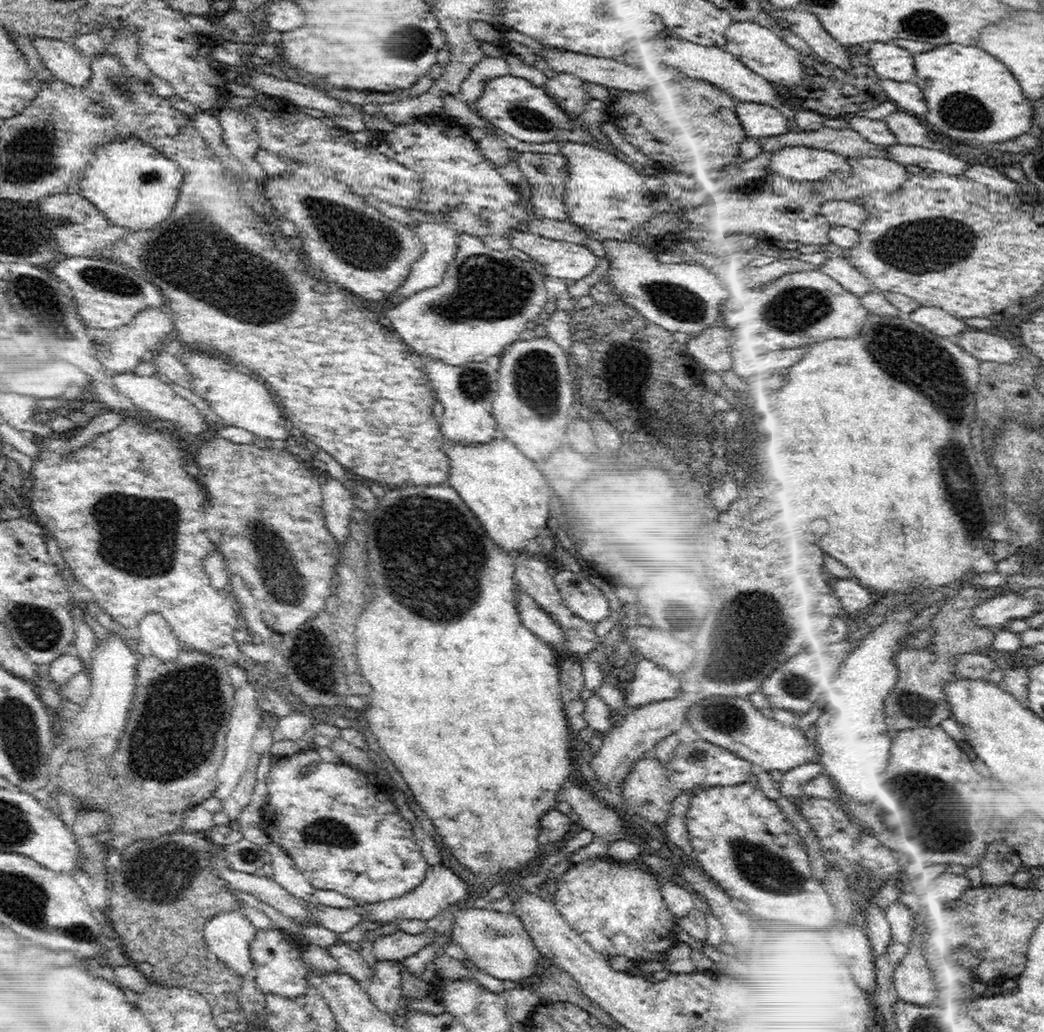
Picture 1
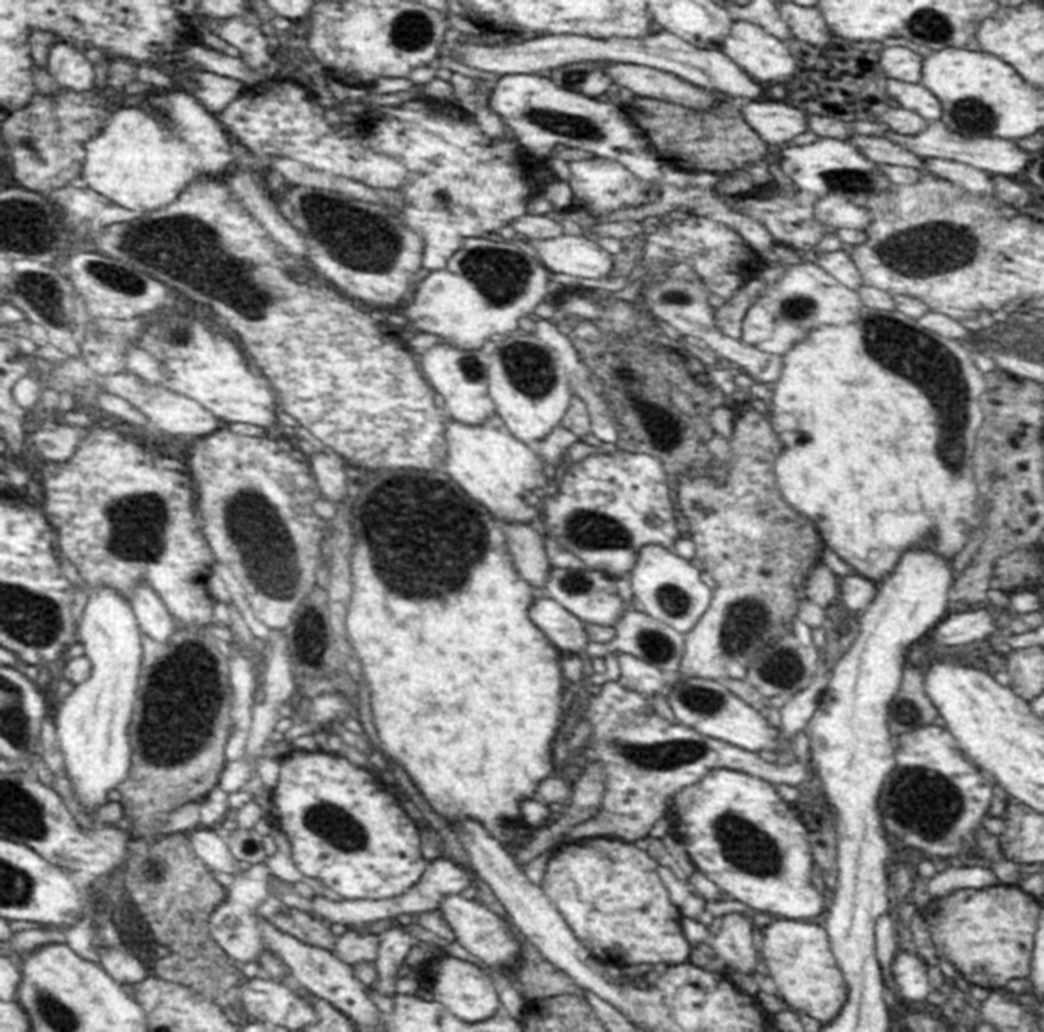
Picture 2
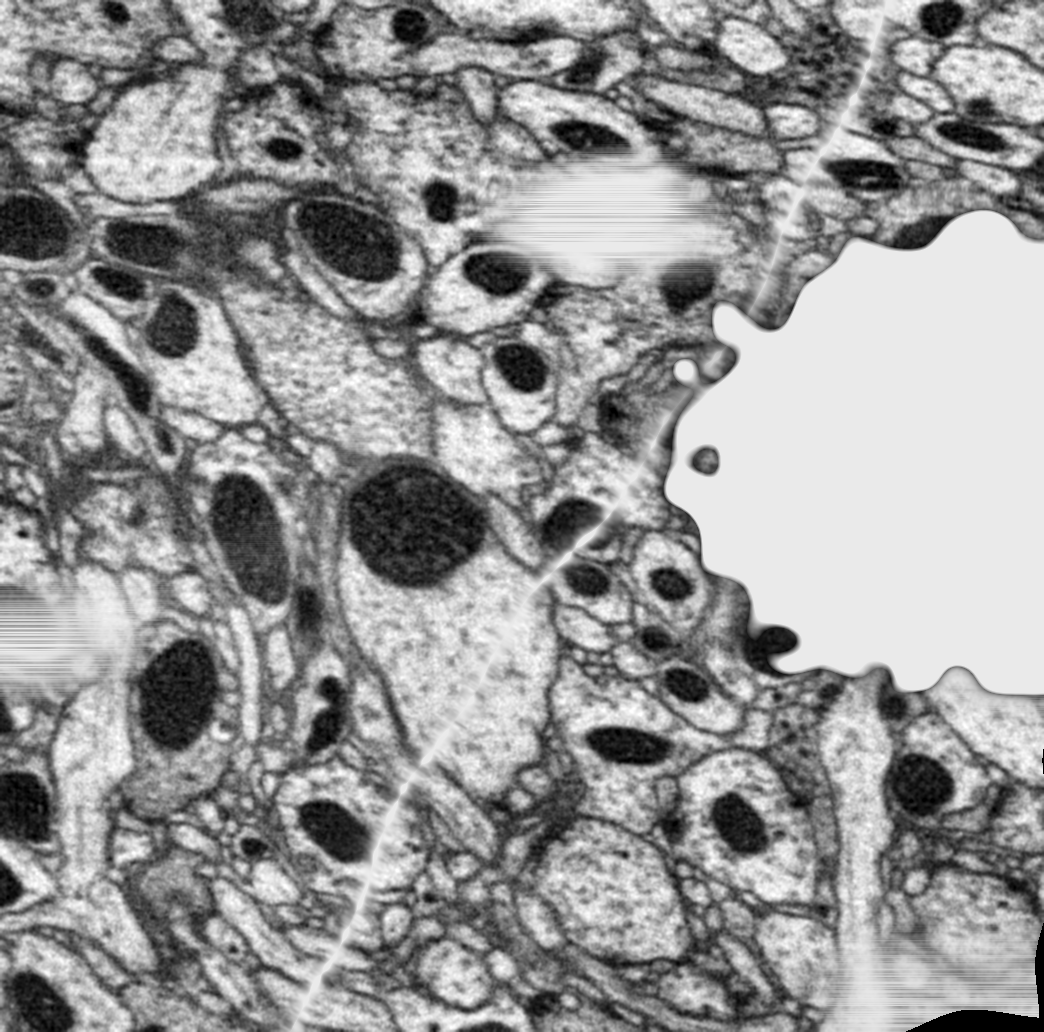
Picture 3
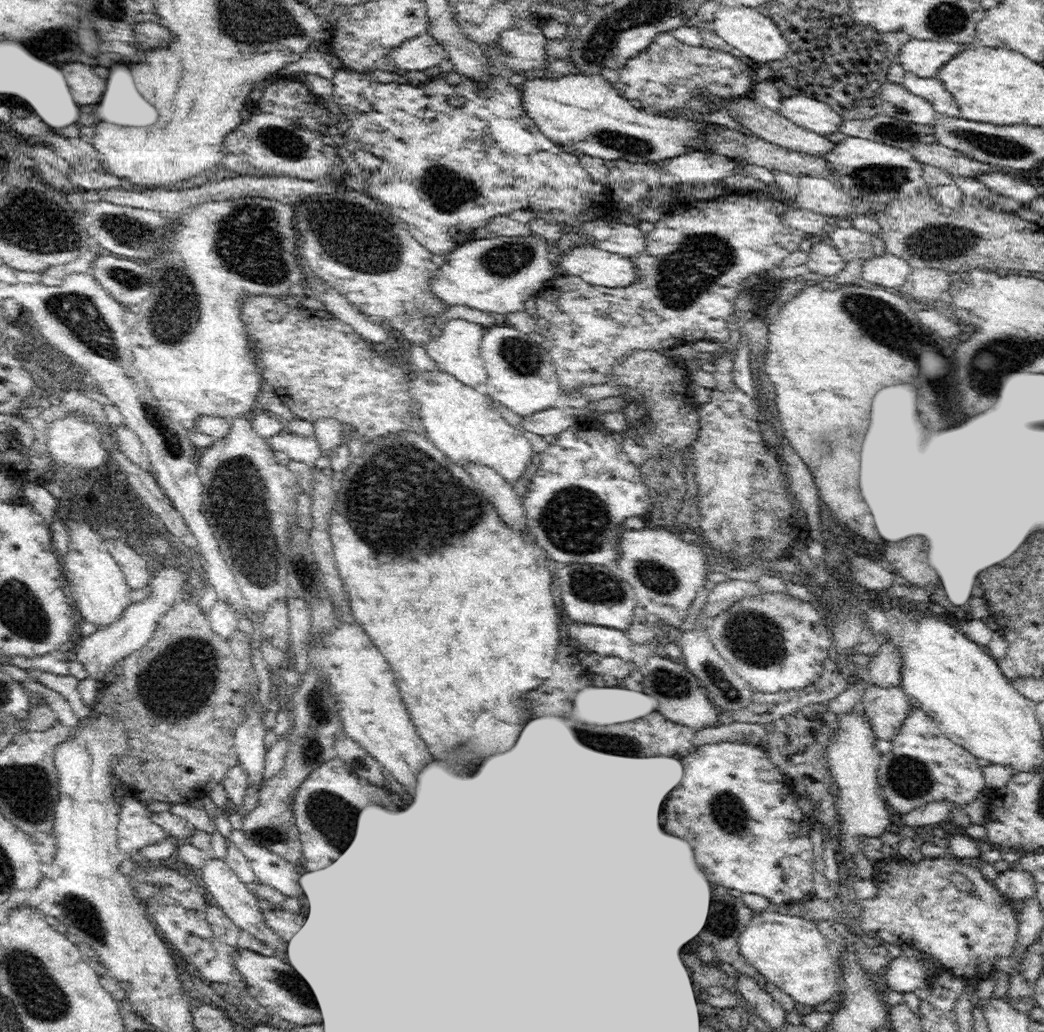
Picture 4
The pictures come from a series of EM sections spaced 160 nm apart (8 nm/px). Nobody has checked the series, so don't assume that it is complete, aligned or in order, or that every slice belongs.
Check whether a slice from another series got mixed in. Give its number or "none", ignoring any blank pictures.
none

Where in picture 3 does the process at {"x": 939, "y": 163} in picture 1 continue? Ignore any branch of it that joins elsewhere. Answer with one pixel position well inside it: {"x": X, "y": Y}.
{"x": 1000, "y": 182}

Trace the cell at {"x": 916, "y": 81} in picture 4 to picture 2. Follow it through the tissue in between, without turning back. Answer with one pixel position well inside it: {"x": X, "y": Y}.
{"x": 914, "y": 97}

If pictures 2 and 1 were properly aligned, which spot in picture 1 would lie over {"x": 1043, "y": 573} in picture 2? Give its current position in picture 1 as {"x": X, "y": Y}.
{"x": 1041, "y": 568}

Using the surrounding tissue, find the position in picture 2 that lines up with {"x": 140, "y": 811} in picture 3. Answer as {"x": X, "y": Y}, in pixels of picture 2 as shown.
{"x": 143, "y": 806}

